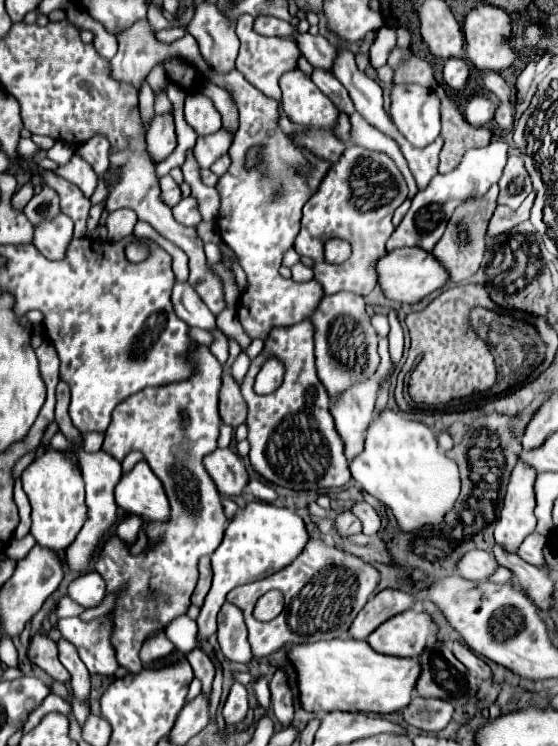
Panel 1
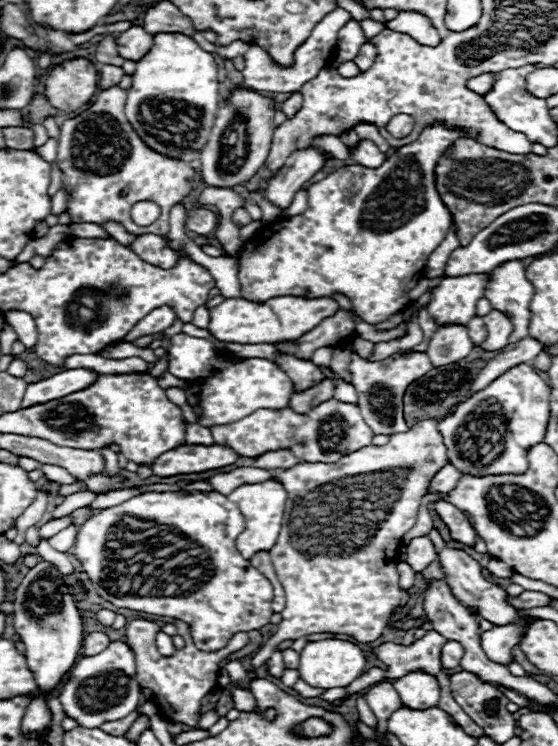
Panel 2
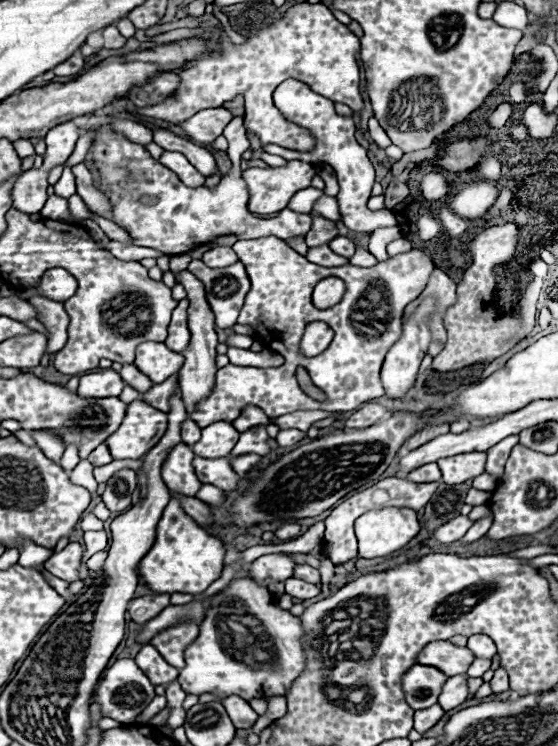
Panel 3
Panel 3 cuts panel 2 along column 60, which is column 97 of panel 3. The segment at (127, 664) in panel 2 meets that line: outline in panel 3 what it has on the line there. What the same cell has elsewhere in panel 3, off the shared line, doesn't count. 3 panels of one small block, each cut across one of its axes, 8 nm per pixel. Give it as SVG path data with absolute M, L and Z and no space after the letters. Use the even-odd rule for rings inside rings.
M122 658L122 660L116 660L110 668L106 668L102 672L102 678L98 680L92 702L100 704L100 714L104 718L112 718L122 724L132 724L136 720L136 716L152 702L154 696L156 696L154 686L144 676L144 672L136 666L136 662L132 658Z

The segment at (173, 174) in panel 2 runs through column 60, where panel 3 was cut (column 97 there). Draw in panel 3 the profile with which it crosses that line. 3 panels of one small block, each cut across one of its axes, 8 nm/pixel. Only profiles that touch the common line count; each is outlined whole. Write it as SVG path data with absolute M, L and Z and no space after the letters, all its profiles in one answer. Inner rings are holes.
M98 126L94 130L96 134L88 152L88 160L100 172L100 190L112 204L112 222L124 228L138 246L176 256L228 234L238 236L238 240L252 240L262 236L288 240L294 236L304 236L310 230L310 214L282 210L274 218L256 218L248 210L250 194L242 178L242 168L238 164L222 176L218 186L190 188L172 170L154 160L142 144L130 142L128 138L124 138L124 134L114 132L110 126ZM142 196L152 196L156 198L156 202L144 204Z

